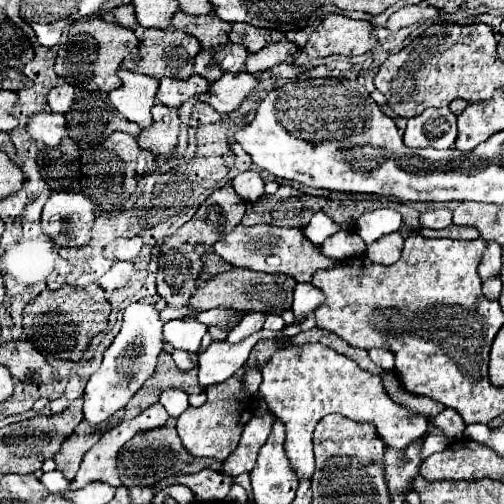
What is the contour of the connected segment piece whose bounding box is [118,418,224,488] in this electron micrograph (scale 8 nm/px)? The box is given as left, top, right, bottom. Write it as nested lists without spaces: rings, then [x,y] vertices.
[[[170,418],[162,428],[144,432],[134,436],[130,442],[124,444],[124,448],[118,454],[118,476],[122,486],[132,488],[132,486],[152,486],[154,482],[168,478],[168,476],[180,476],[180,474],[194,474],[204,468],[212,470],[222,470],[220,460],[214,458],[196,458],[184,450],[180,444],[180,436],[176,434],[176,418]]]

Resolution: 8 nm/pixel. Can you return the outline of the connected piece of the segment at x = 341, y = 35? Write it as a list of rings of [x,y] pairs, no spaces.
[[[328,14],[324,22],[312,32],[296,64],[308,64],[314,58],[330,54],[360,56],[378,46],[376,26],[370,20],[350,20],[342,14]]]

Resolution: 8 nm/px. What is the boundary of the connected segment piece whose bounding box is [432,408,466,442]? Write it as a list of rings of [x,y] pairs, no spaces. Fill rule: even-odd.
[[[444,408],[444,410],[434,418],[432,424],[438,426],[438,428],[446,434],[448,442],[456,442],[456,438],[462,438],[462,432],[464,432],[464,428],[466,428],[464,420],[460,420],[460,414],[456,414],[456,410],[452,410],[452,408]]]

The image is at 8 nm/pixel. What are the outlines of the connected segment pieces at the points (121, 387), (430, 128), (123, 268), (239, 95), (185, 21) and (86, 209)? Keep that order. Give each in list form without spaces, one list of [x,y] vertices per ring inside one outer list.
[[[134,302],[124,310],[122,330],[104,352],[102,366],[90,376],[84,390],[84,420],[88,424],[96,426],[108,420],[132,400],[132,396],[140,390],[140,386],[144,386],[148,378],[152,378],[156,370],[156,358],[164,350],[162,328],[164,322],[160,318],[160,312],[152,304]]]
[[[446,106],[446,108],[426,108],[420,116],[414,116],[408,120],[406,132],[404,132],[404,144],[410,148],[452,148],[457,137],[457,116]]]
[[[114,262],[114,266],[98,280],[98,284],[106,292],[112,292],[112,290],[122,288],[124,284],[128,284],[132,274],[134,274],[134,264],[132,262]]]
[[[228,72],[218,82],[210,84],[210,96],[204,98],[214,110],[220,114],[228,114],[238,110],[242,102],[254,92],[258,86],[258,78],[248,72]]]
[[[176,12],[174,18],[172,18],[172,26],[176,30],[182,30],[182,32],[198,38],[198,42],[206,50],[228,44],[230,24],[216,18],[214,14],[210,14],[210,16],[190,16],[190,14]]]
[[[52,192],[42,210],[42,230],[56,246],[86,246],[98,212],[84,194]]]

